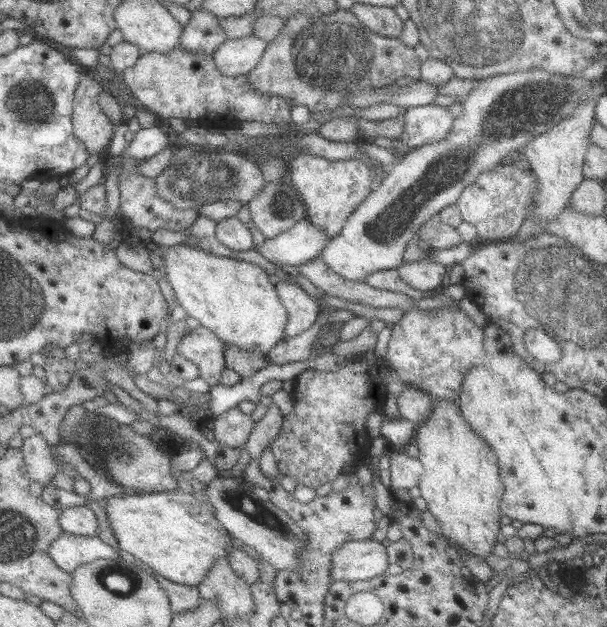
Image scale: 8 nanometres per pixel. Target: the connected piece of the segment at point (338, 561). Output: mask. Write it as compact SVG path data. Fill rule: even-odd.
M373 538L340 544L331 556L332 581L367 580L384 575L388 565L385 543Z

